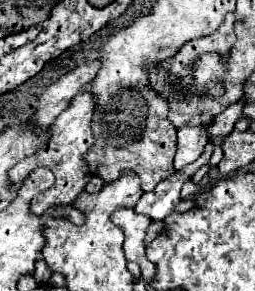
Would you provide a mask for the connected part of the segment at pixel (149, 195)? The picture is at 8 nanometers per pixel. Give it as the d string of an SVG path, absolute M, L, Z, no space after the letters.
M207 144L205 152L203 152L193 164L189 164L189 166L185 166L181 172L175 172L175 174L171 174L169 178L161 180L161 182L155 186L155 190L141 194L141 198L139 198L139 202L135 204L133 210L135 210L137 214L145 214L145 216L149 216L149 218L153 218L153 220L163 220L163 218L167 218L169 214L173 214L173 212L175 212L175 206L177 206L179 200L181 200L179 192L181 192L183 182L189 180L201 166L205 166L205 164L209 162L211 152L213 152L213 144Z

